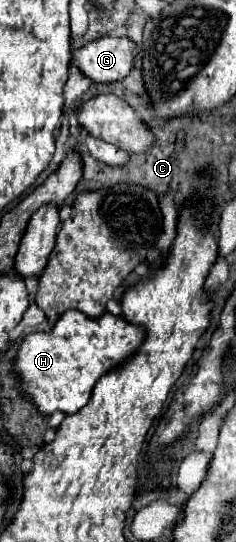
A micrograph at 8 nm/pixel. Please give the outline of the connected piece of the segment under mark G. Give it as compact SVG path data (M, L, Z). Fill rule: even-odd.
M100 37L72 53L72 63L80 69L80 73L96 83L112 83L124 79L132 69L132 59L138 57L138 47L128 37Z

